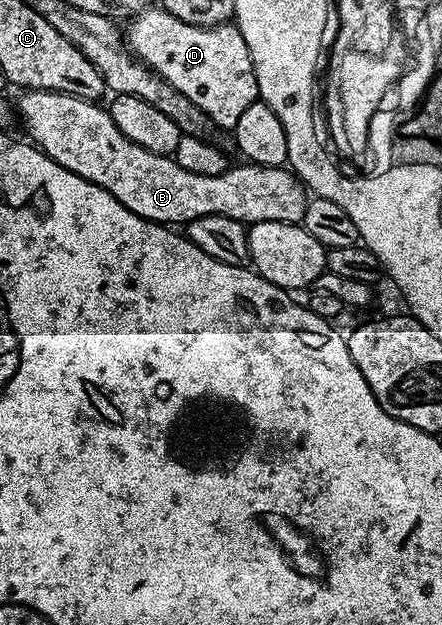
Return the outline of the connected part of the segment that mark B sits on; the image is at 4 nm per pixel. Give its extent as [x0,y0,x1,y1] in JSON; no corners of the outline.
[17,90,309,224]

